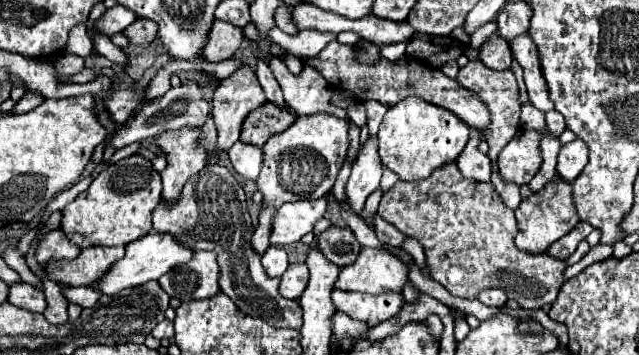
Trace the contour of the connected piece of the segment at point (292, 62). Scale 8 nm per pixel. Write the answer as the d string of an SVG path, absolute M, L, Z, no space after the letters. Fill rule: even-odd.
M283 49L283 55L281 55L281 61L287 65L287 69L294 75L298 75L302 70L303 65L301 60L297 57L293 57L291 53L287 53L285 49Z

